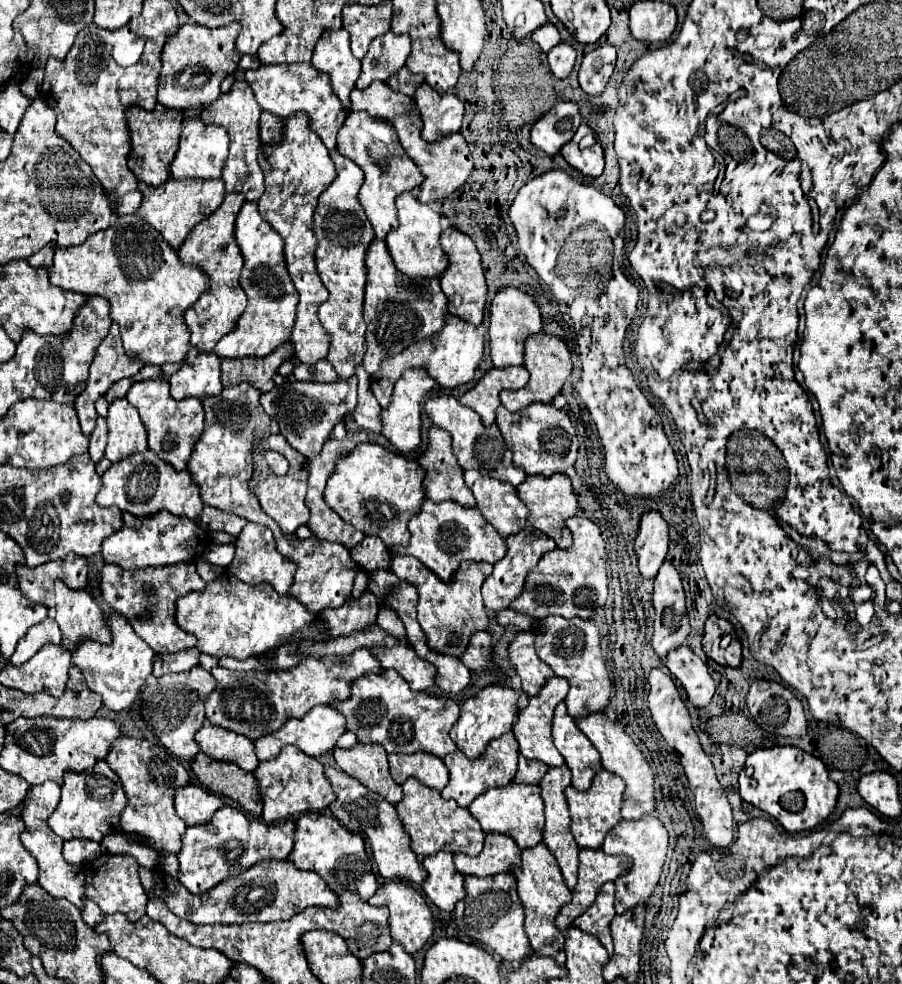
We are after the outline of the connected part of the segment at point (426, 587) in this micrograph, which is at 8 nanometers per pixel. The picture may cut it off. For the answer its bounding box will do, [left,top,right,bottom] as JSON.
[392,555,492,657]

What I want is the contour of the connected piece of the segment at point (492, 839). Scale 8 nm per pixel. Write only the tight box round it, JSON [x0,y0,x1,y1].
[454,835,520,877]

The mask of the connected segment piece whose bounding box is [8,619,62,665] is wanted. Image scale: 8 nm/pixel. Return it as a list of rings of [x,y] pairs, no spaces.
[[[46,619],[38,625],[34,625],[32,629],[28,629],[26,637],[22,637],[22,641],[18,641],[18,649],[14,649],[12,657],[8,659],[10,665],[22,665],[26,663],[38,649],[42,649],[42,645],[58,645],[62,641],[62,633],[56,625],[54,619]]]

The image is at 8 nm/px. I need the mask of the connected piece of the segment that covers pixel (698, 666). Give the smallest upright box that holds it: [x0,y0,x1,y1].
[664,645,714,707]

